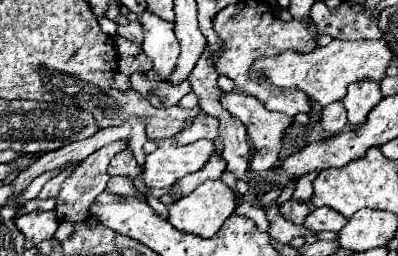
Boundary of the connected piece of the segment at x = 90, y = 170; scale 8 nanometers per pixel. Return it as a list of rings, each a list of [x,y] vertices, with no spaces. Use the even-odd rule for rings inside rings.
[[[125,139],[121,141],[115,141],[115,143],[109,143],[105,147],[101,147],[99,151],[91,153],[85,161],[81,161],[81,165],[73,171],[73,175],[63,183],[63,189],[59,191],[57,195],[57,207],[55,207],[55,213],[59,219],[63,221],[85,221],[89,217],[89,207],[91,203],[95,201],[95,197],[99,193],[105,191],[105,185],[107,185],[107,167],[111,163],[111,159],[119,153],[119,151],[125,151],[129,147],[129,143]]]

